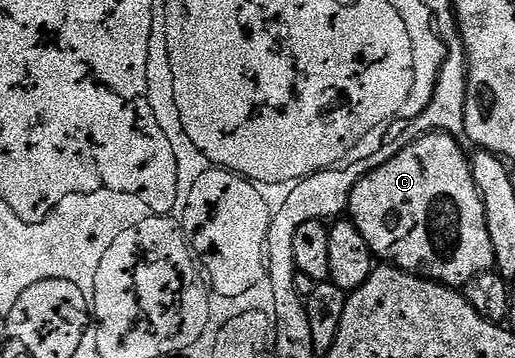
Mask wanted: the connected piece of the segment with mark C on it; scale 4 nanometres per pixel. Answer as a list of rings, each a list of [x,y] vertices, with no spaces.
[[[431,131],[407,145],[391,161],[379,165],[355,185],[349,195],[348,218],[356,224],[359,233],[378,260],[403,269],[412,275],[422,275],[454,289],[464,288],[471,277],[494,270],[491,233],[485,216],[485,206],[475,185],[470,156],[460,147],[458,136],[443,131]]]

